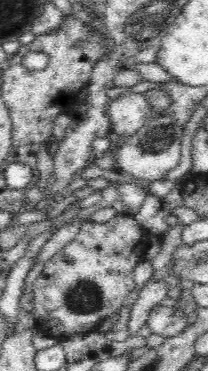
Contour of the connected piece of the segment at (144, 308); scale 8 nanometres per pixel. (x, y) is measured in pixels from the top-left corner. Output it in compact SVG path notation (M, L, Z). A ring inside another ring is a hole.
M163 279L145 284L130 313L130 321L128 323L129 337L137 336L141 327L147 325L150 313L156 306L160 306L162 300L168 297L168 291L169 287L163 282Z

